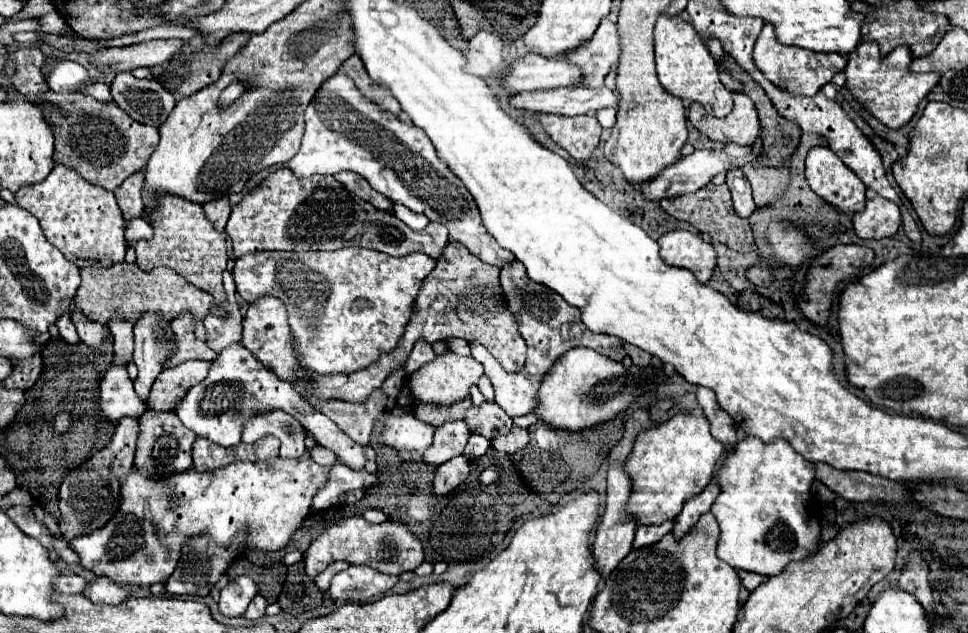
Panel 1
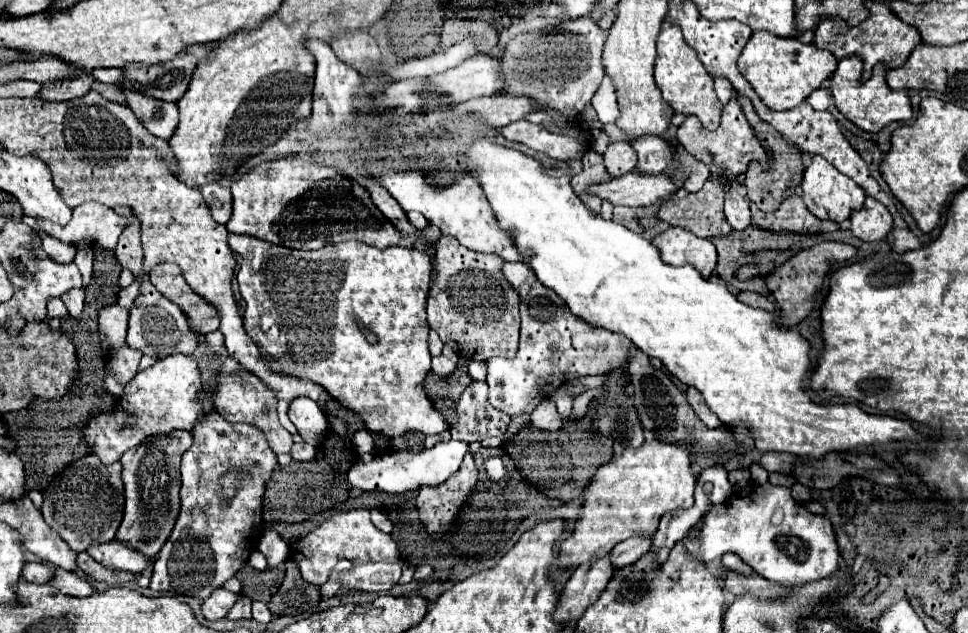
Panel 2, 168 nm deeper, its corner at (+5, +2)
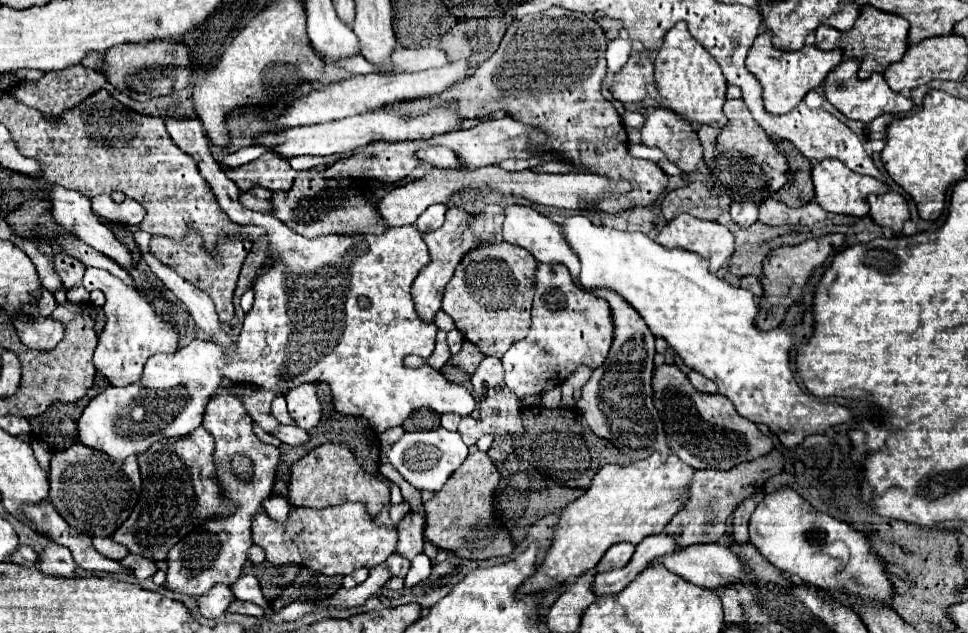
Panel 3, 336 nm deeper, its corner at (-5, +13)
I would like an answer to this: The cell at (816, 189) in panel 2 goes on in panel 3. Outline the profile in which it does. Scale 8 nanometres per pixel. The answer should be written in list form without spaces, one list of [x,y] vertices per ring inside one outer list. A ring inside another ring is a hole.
[[[820,160],[818,164],[814,164],[814,172],[812,172],[812,180],[814,180],[814,190],[816,196],[814,200],[826,210],[826,212],[834,212],[834,214],[850,214],[850,216],[866,216],[868,214],[868,194],[884,194],[888,188],[886,184],[882,184],[880,180],[872,178],[872,176],[864,176],[864,174],[856,174],[852,172],[848,166],[840,164],[840,160]]]

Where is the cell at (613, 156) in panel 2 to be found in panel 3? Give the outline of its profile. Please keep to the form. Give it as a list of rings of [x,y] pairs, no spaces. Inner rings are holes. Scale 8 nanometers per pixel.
[[[666,108],[646,110],[642,144],[662,150],[666,158],[676,164],[684,174],[696,172],[698,164],[704,162],[702,144],[692,124]]]

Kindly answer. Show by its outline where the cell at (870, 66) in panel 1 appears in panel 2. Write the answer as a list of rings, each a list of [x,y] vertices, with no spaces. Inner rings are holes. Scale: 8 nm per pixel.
[[[846,57],[838,63],[838,69],[830,77],[830,93],[834,97],[838,111],[868,133],[876,133],[892,121],[908,121],[912,117],[908,93],[894,91],[886,85],[886,67],[874,67],[872,75],[866,81],[862,81],[862,61],[858,57]]]

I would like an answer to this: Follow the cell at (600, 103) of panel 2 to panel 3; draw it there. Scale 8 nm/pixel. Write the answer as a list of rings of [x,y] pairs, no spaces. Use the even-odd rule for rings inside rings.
[[[614,38],[610,44],[608,44],[608,50],[606,50],[606,60],[608,60],[608,70],[614,74],[618,72],[628,56],[630,56],[630,50],[632,50],[632,40],[624,40],[624,38]]]

